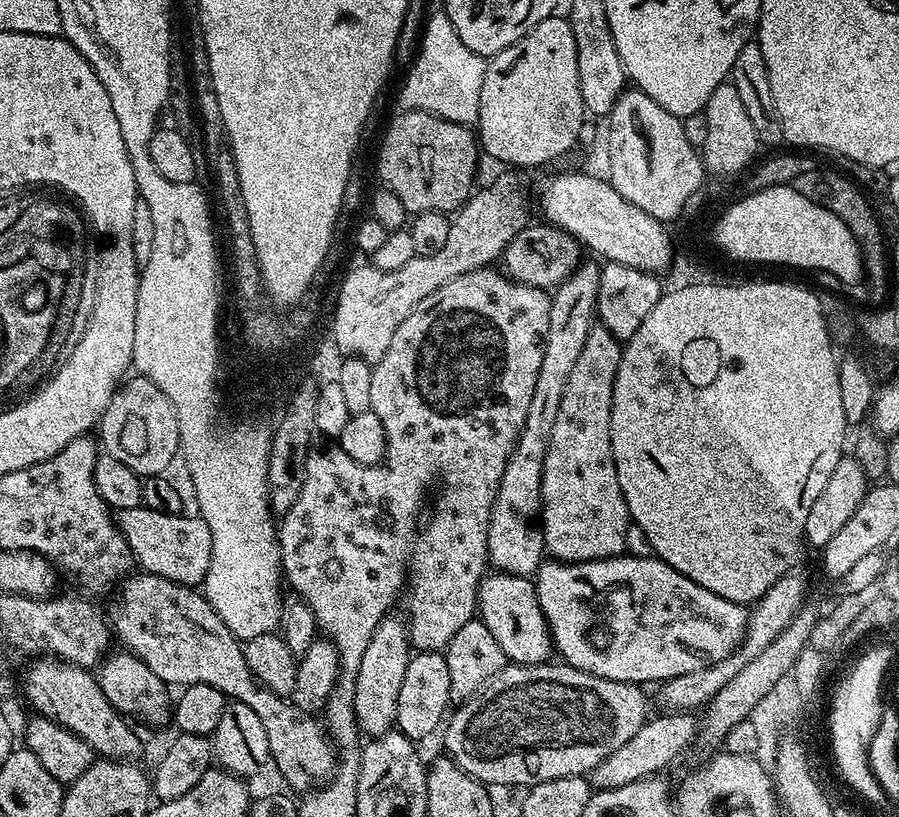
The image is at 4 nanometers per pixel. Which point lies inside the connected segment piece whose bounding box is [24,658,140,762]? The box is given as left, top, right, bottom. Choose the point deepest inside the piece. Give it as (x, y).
(66, 693)

